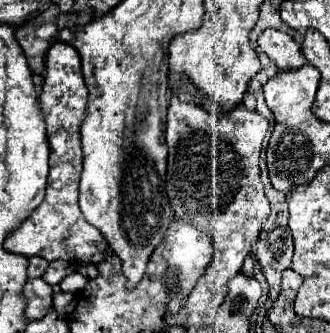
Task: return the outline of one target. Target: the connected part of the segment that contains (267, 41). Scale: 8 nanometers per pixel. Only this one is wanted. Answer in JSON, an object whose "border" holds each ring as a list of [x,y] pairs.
{"border":[[[266,28],[260,36],[258,36],[258,44],[260,48],[268,54],[268,58],[272,58],[276,62],[276,66],[280,70],[292,70],[292,68],[300,68],[306,64],[302,52],[300,52],[300,44],[274,28]]]}

